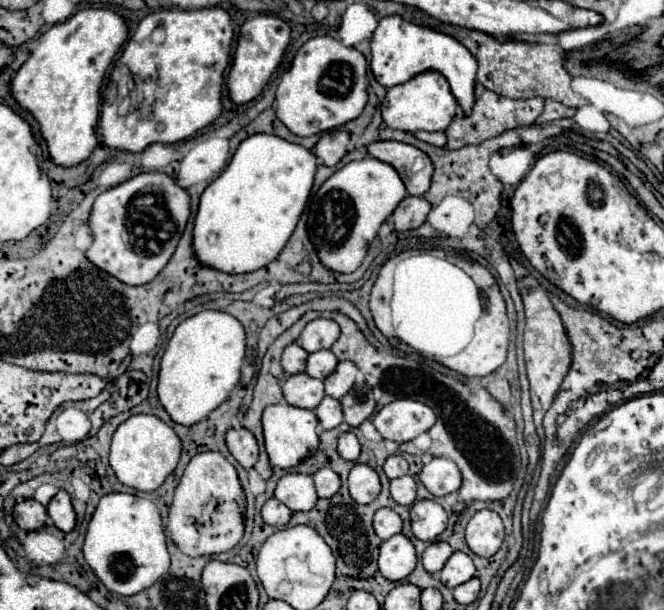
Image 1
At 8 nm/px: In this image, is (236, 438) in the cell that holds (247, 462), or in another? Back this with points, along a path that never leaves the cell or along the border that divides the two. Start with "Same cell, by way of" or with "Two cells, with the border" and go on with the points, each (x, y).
Same cell, by way of (237, 450)

